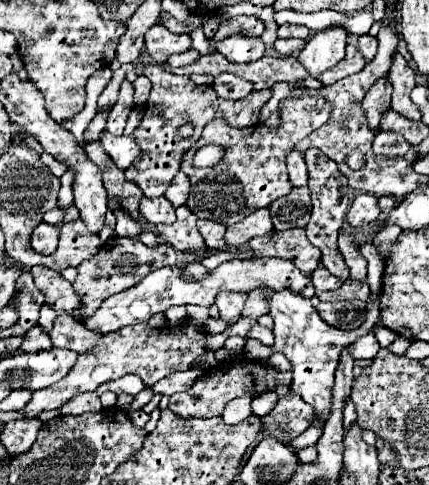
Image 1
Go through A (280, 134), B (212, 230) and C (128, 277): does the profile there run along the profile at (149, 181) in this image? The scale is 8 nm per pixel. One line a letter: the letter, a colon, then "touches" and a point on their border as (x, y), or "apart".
A: touches (230, 124)
B: apart
C: apart

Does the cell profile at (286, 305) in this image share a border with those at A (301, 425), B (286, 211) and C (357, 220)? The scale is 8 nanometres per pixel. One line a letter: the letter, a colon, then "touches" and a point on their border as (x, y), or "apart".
A: touches (305, 402)
B: apart
C: apart

